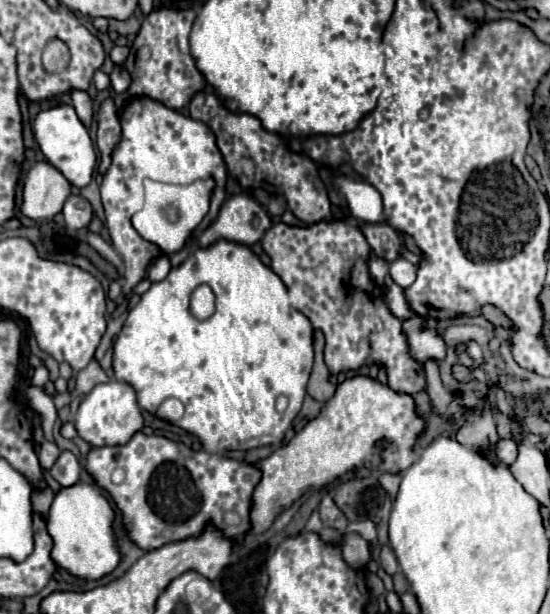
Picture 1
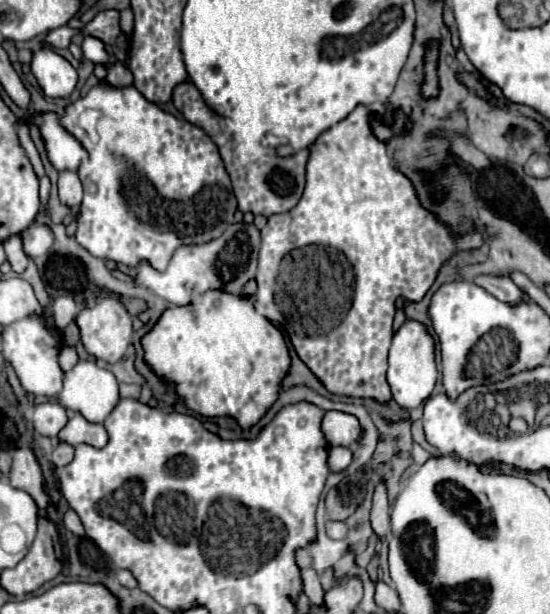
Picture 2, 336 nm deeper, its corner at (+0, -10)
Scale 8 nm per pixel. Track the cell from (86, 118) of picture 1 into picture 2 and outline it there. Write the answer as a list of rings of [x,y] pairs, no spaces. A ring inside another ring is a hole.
[[[51,48],[33,52],[31,72],[49,98],[67,98],[77,84],[77,70]]]

